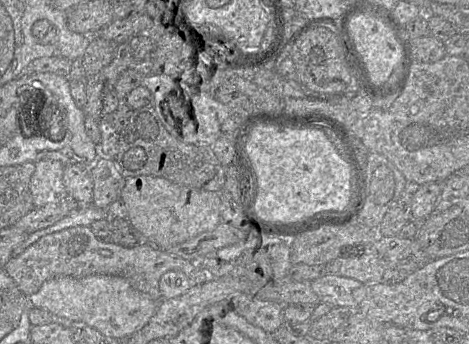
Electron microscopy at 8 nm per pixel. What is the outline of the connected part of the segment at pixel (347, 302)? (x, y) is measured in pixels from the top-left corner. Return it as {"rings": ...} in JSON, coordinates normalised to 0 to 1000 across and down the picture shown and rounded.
{"rings":[[[693,797],[663,817],[661,826],[682,878],[699,881],[708,892],[742,892],[751,901],[759,901],[753,843],[774,828],[757,811],[706,797]]]}

